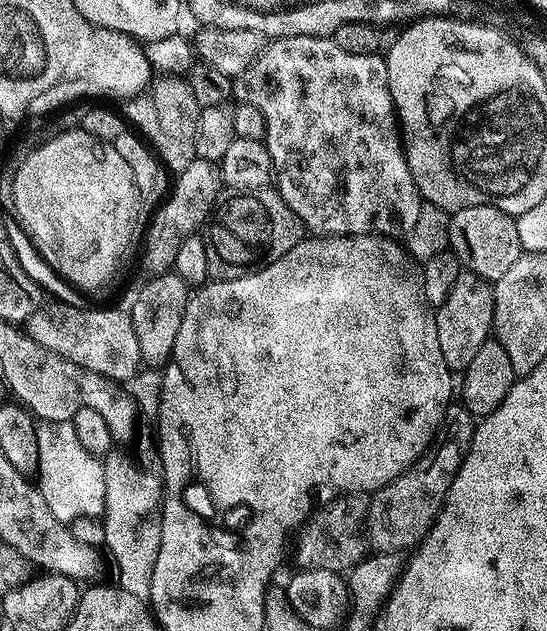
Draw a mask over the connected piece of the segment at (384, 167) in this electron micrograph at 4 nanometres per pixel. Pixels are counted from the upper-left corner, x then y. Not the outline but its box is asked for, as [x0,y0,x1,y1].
[243,35,422,241]

